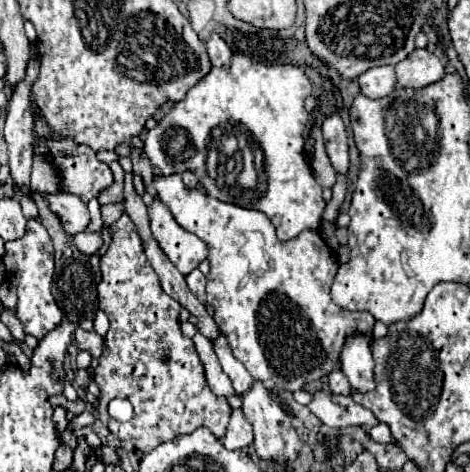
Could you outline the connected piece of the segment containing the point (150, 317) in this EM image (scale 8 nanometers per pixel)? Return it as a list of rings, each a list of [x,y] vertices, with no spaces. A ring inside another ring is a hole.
[[[123,213],[109,227],[109,233],[111,233],[113,241],[109,245],[109,251],[101,257],[101,283],[97,287],[99,307],[107,313],[107,317],[111,321],[109,333],[105,335],[103,355],[99,357],[99,365],[93,369],[93,377],[101,391],[99,409],[97,409],[99,419],[115,437],[131,443],[135,449],[143,451],[145,455],[149,451],[153,451],[157,445],[161,445],[163,441],[171,441],[173,437],[191,433],[199,425],[207,427],[217,439],[223,439],[227,423],[229,423],[231,407],[225,397],[217,397],[211,393],[211,389],[205,381],[203,363],[195,351],[193,341],[181,335],[181,329],[179,329],[181,305],[163,293],[157,273],[153,271],[153,267],[149,267],[149,261],[145,259],[141,239],[139,239],[137,229],[133,227],[133,221],[129,219],[129,215]],[[115,397],[123,397],[123,399],[131,401],[131,405],[135,409],[135,415],[131,421],[119,423],[109,417],[107,405]]]

